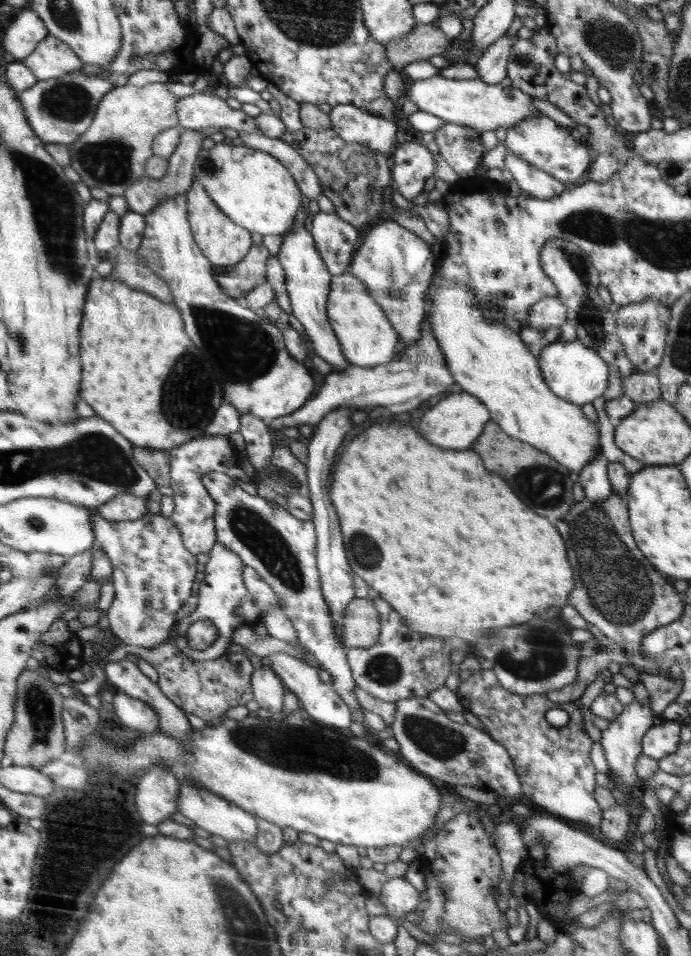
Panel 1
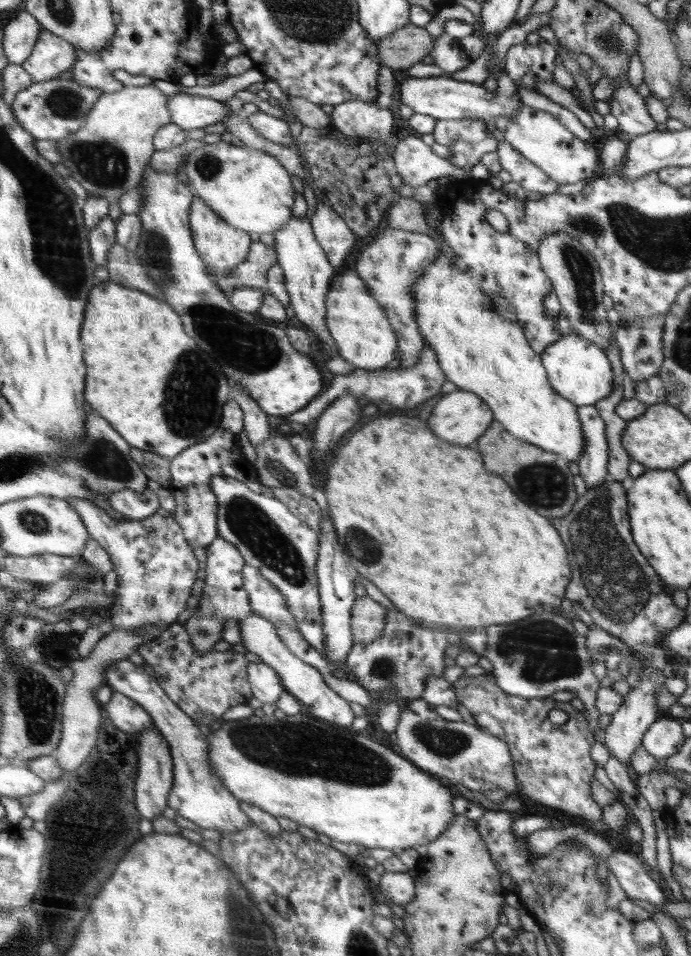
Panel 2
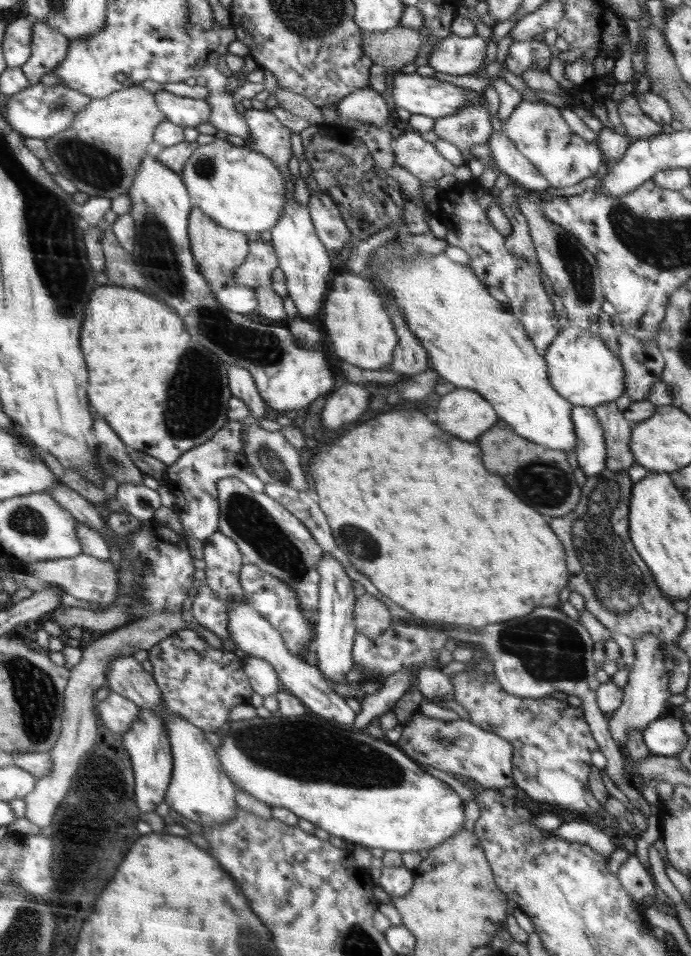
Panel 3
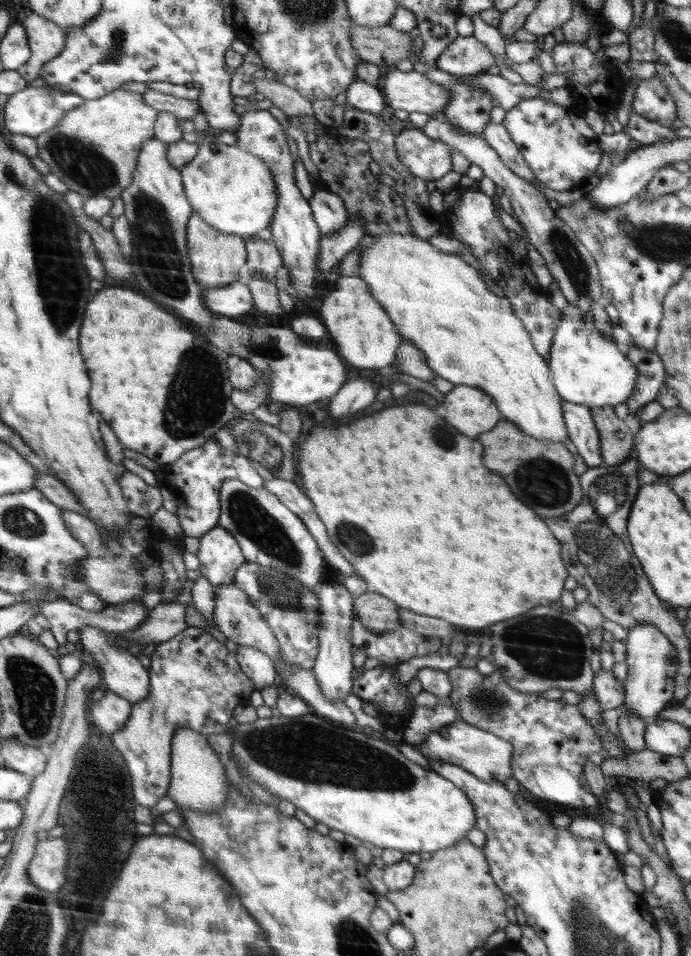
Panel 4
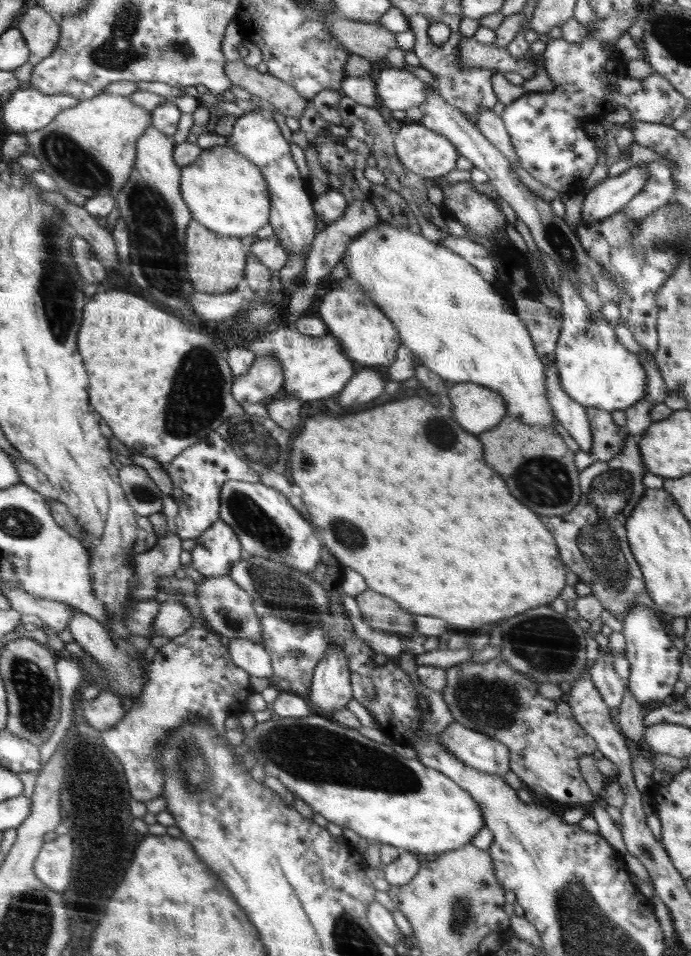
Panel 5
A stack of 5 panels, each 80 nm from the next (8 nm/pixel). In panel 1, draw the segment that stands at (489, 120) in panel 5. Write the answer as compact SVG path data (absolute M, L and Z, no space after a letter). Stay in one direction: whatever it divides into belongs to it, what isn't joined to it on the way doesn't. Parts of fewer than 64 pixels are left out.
M511 152L505 155L504 169L512 172L513 179L516 180L520 190L528 193L530 197L548 200L550 197L562 194L567 189L567 185L561 180L555 179Z

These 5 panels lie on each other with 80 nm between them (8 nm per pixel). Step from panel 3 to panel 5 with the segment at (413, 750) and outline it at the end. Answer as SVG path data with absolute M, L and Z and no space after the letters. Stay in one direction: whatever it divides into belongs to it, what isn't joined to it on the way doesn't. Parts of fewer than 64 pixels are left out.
M453 722L437 736L441 738L442 746L446 746L445 750L480 772L504 777L511 771L508 748L480 732Z

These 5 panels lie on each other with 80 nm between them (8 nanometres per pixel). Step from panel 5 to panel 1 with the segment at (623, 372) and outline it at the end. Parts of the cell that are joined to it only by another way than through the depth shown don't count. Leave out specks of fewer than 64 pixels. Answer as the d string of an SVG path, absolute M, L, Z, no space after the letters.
M578 339L571 342L557 340L545 346L537 359L546 386L556 396L571 403L592 403L595 398L603 396L607 388L610 366L595 354L594 349L588 348Z

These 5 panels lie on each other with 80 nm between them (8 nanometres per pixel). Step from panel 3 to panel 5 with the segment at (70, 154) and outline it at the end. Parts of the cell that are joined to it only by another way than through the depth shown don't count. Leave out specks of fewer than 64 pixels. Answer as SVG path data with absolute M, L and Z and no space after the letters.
M102 93L62 111L48 126L37 131L21 131L20 134L26 137L30 153L42 164L42 171L55 178L58 188L74 190L87 200L104 194L116 198L136 166L138 139L145 134L152 122L152 112L134 104L129 96Z

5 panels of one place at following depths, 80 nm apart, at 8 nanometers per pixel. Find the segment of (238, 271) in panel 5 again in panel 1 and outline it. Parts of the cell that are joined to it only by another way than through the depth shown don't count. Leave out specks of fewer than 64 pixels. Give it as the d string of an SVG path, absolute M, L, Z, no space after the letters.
M193 180L192 188L186 192L189 194L189 222L192 226L193 237L196 238L197 246L205 257L212 262L212 267L217 270L235 267L245 259L246 254L252 242L250 242L250 232L241 225L234 224L232 220L216 204L212 198L206 193L206 189L202 184L198 184Z

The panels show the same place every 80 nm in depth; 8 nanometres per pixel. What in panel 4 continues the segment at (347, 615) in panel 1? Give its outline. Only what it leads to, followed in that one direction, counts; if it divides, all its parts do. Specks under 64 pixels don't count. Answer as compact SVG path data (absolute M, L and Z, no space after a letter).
M368 590L353 599L355 614L374 633L400 626L398 606L378 592Z

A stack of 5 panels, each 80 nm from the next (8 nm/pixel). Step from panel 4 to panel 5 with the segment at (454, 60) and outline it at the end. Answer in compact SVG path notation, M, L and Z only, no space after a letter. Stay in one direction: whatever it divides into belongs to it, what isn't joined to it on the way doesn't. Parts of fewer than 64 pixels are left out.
M464 37L459 44L459 60L463 62L466 66L469 66L470 68L488 68L492 69L495 72L512 72L516 73L517 75L522 75L525 80L530 80L531 78L534 78L537 72L536 65L534 65L534 62L532 60L526 60L526 59L518 59L514 58L506 49L499 49L492 44L482 44L474 37Z

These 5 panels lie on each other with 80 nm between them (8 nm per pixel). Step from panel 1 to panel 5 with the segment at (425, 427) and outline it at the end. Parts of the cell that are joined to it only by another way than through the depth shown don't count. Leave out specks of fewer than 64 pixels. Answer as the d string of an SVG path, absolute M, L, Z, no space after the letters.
M455 383L449 389L450 414L472 435L493 429L506 415L505 400L492 388L478 383Z

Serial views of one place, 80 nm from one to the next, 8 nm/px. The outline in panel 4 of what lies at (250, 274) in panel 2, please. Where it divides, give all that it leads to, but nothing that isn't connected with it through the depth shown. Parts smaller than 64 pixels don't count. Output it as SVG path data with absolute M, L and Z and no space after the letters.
M255 238L248 244L249 263L246 274L259 271L268 282L274 282L276 271L283 268L282 255L278 253L275 244L269 240Z

